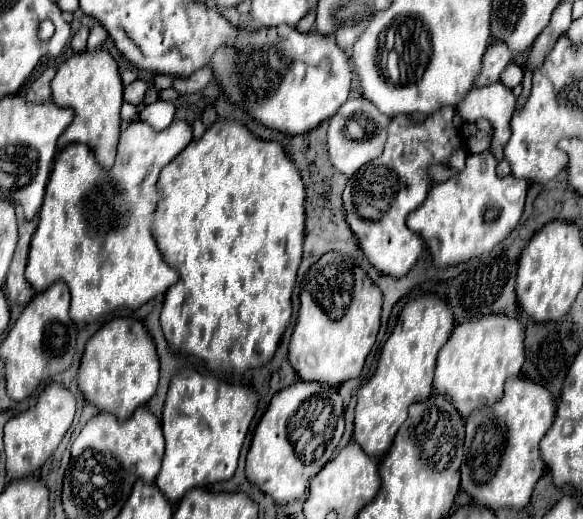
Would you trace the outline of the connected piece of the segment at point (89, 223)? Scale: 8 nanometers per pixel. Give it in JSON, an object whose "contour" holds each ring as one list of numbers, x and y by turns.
{"contour":[[143,121,131,123,121,131,115,165,103,175,105,185,101,183,101,167,87,145,75,143,61,150,47,181,39,227,31,241,27,281,33,289,39,293,55,281,65,281,71,293,71,319,75,323,93,323,117,307,137,309,155,295,165,293,179,275,163,261,151,231,155,183,159,171,191,139,191,127,185,121,173,121,159,133]]}

